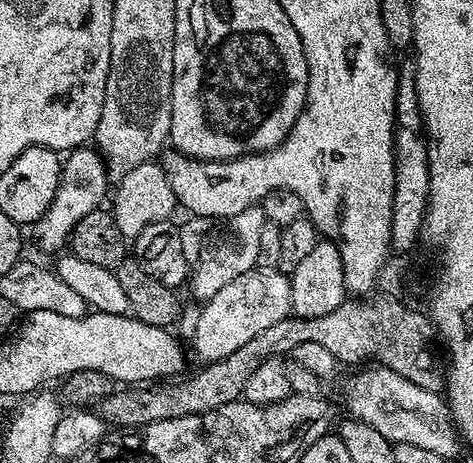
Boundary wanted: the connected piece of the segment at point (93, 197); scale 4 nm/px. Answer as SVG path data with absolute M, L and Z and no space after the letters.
M79 148L69 151L62 163L62 175L56 196L44 212L42 219L33 227L34 234L38 237L39 248L58 250L62 246L63 249L69 243L70 233L74 231L76 224L80 224L80 220L84 220L84 216L88 216L88 212L99 209L105 203L102 202L105 198L107 201L108 186L106 190L106 182L108 183L108 171L105 161L97 149Z

